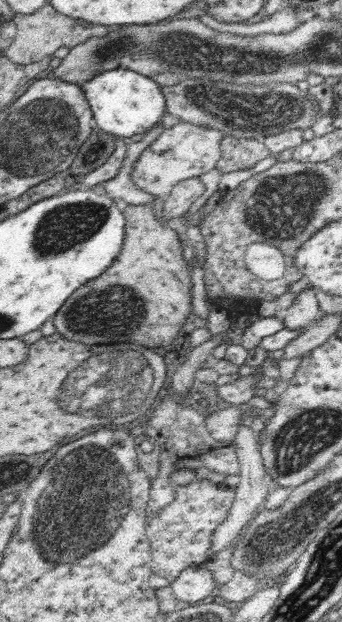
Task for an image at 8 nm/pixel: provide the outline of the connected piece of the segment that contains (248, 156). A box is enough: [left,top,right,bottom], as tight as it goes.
[216,136,272,173]

